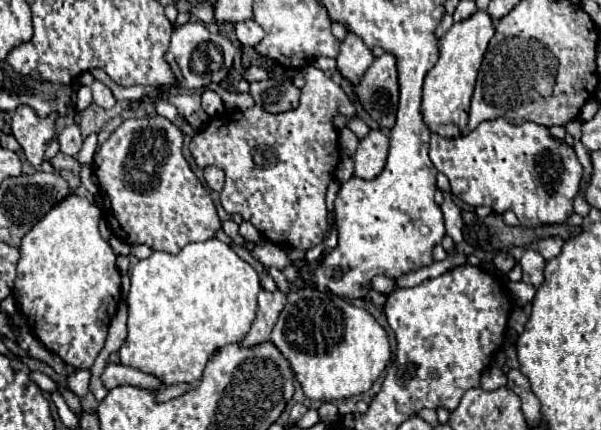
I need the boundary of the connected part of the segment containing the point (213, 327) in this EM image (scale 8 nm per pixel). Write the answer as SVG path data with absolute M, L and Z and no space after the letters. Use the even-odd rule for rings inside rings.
M217 238L187 244L177 256L153 252L147 260L139 260L131 270L131 288L127 294L127 338L119 348L121 364L159 378L165 386L187 382L195 384L213 354L227 344L245 338L257 314L257 294L261 290L257 272L241 260L231 246Z

